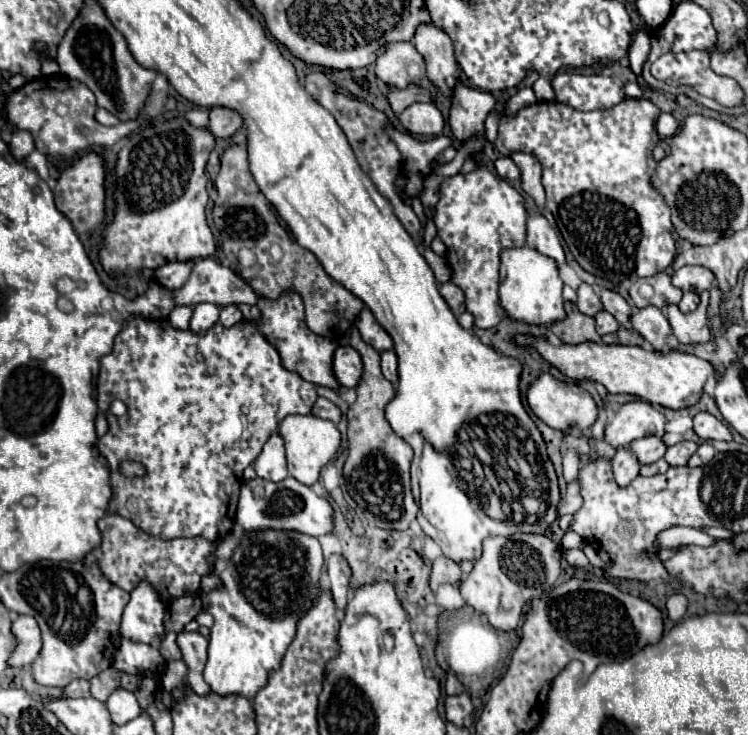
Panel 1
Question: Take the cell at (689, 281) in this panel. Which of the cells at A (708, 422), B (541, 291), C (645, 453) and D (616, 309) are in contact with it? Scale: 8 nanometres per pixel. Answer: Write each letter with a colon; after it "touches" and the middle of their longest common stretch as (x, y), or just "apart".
A: apart
B: apart
C: apart
D: apart

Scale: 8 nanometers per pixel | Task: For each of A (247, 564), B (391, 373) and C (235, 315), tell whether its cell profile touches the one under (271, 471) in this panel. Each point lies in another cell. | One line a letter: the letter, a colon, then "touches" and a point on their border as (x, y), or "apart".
A: apart
B: apart
C: apart

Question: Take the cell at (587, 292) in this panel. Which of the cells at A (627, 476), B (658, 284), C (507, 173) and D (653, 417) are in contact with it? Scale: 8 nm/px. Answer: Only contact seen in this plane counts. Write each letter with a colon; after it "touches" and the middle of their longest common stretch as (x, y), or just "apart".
A: apart
B: apart
C: apart
D: apart

